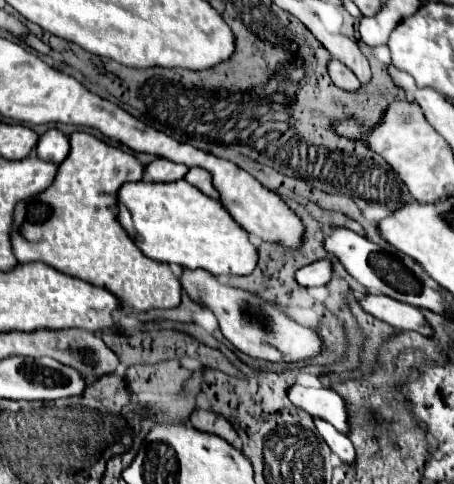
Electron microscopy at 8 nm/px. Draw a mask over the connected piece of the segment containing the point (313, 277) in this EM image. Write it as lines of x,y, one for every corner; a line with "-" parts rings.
316,261
316,263
310,263
302,269
298,269
296,281
302,287
320,287
330,281
330,273
332,273
330,261

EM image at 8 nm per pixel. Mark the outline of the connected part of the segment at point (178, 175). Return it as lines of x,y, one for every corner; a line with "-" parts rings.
156,159
144,167
144,175
152,181
178,181
186,175
188,167
180,163
172,163
168,159

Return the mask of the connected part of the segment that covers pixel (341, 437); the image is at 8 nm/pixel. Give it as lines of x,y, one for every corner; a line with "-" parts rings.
314,417
314,425
316,425
318,433
324,437
324,441
328,443
328,447
342,459
342,463
352,465
356,453
354,453
354,447
350,443
350,439
344,433
340,433
338,429
334,429
328,421
320,419
320,417

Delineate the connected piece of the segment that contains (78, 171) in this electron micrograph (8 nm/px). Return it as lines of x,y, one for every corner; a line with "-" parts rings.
74,131
70,135
70,153
58,165
56,177
48,189
42,193
20,201
14,207
12,219
12,251
18,263
28,261
42,261
66,275
78,277
86,283
96,287
106,287
110,293
118,297
122,309
130,311
150,311
150,309
170,309
180,303
180,281
174,277
170,265
156,263
140,253
140,249
130,241
120,223
116,221
116,193
122,183
126,181
140,181
142,179
142,165
138,159
118,147
112,147
90,133

